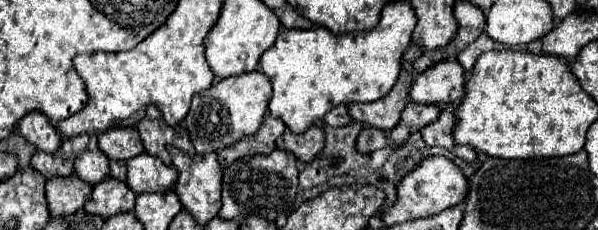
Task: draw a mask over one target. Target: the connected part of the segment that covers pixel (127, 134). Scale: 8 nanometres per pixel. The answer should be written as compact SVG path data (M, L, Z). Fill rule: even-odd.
M112 127L98 137L98 147L108 159L128 161L134 155L144 153L140 135L132 127Z

